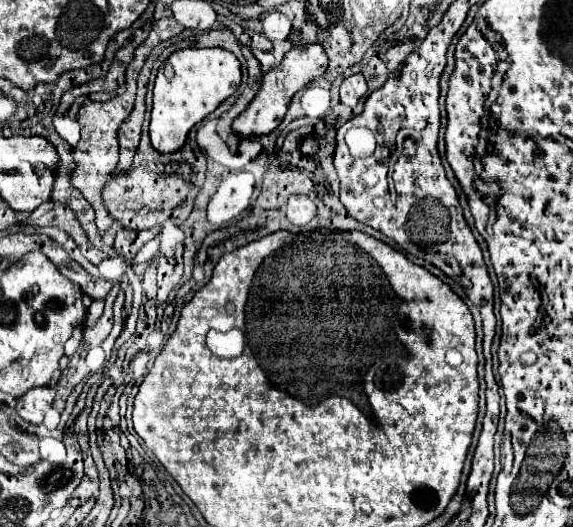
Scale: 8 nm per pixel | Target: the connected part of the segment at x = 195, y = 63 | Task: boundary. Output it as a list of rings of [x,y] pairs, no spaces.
[[[186,47],[174,51],[160,67],[154,83],[154,107],[150,119],[152,147],[160,153],[180,151],[188,131],[226,101],[240,87],[240,79],[240,61],[226,49]]]

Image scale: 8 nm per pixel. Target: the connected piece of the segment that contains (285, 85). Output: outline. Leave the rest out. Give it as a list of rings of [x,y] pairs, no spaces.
[[[302,45],[302,47],[290,49],[284,55],[280,65],[276,65],[274,69],[264,73],[262,87],[260,87],[258,95],[250,101],[248,109],[240,117],[234,119],[232,131],[240,137],[260,137],[260,135],[272,133],[284,119],[292,95],[296,91],[300,91],[302,87],[306,87],[310,81],[318,79],[326,71],[326,65],[328,65],[328,57],[326,57],[324,49],[320,49],[320,45]]]

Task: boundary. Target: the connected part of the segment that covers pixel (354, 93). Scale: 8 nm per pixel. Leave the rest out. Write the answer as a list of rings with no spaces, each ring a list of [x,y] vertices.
[[[356,73],[352,77],[346,77],[340,85],[340,101],[348,107],[356,107],[358,99],[362,95],[366,95],[368,87],[366,87],[366,79],[362,73]]]

